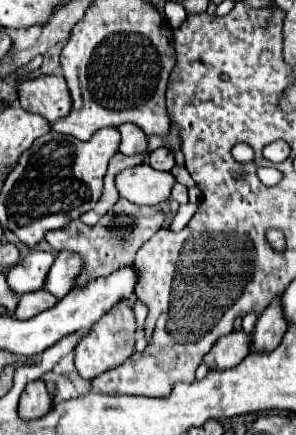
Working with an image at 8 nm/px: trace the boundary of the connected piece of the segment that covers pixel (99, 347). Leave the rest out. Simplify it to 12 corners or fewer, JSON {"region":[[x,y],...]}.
{"region":[[118,302],[76,346],[76,370],[96,378],[134,350],[134,312]]}

